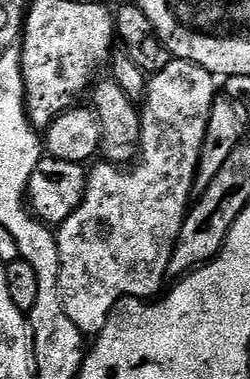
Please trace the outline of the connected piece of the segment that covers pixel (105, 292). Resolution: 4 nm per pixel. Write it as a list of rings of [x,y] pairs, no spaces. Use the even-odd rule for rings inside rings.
[[[173,58],[172,63],[166,65],[166,69],[162,69],[157,75],[151,76],[147,80],[147,91],[140,111],[141,143],[139,158],[127,169],[105,161],[97,162],[95,164],[97,167],[88,171],[88,188],[84,194],[84,199],[80,202],[80,207],[74,209],[74,213],[68,220],[59,224],[56,240],[58,241],[58,253],[60,254],[60,296],[62,297],[62,305],[66,317],[70,317],[70,321],[74,321],[74,325],[78,325],[78,329],[86,337],[95,337],[100,334],[100,331],[106,325],[108,314],[114,309],[114,305],[119,298],[136,297],[148,301],[161,294],[160,282],[166,279],[168,275],[170,257],[174,253],[178,233],[182,233],[184,218],[188,216],[188,208],[194,202],[196,170],[202,153],[202,141],[206,141],[206,127],[210,125],[210,109],[218,98],[216,83],[218,83],[217,76],[210,74],[206,69],[202,69],[190,61],[178,58]]]

